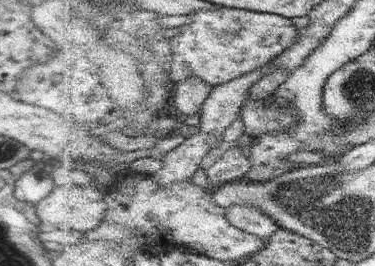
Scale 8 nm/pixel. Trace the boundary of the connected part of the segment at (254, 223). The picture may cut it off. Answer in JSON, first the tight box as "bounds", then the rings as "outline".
{"bounds":[227,205,280,241],"outline":[[[232,205],[228,207],[227,213],[237,228],[249,234],[259,235],[266,241],[269,241],[280,228],[273,217],[252,205]]]}

